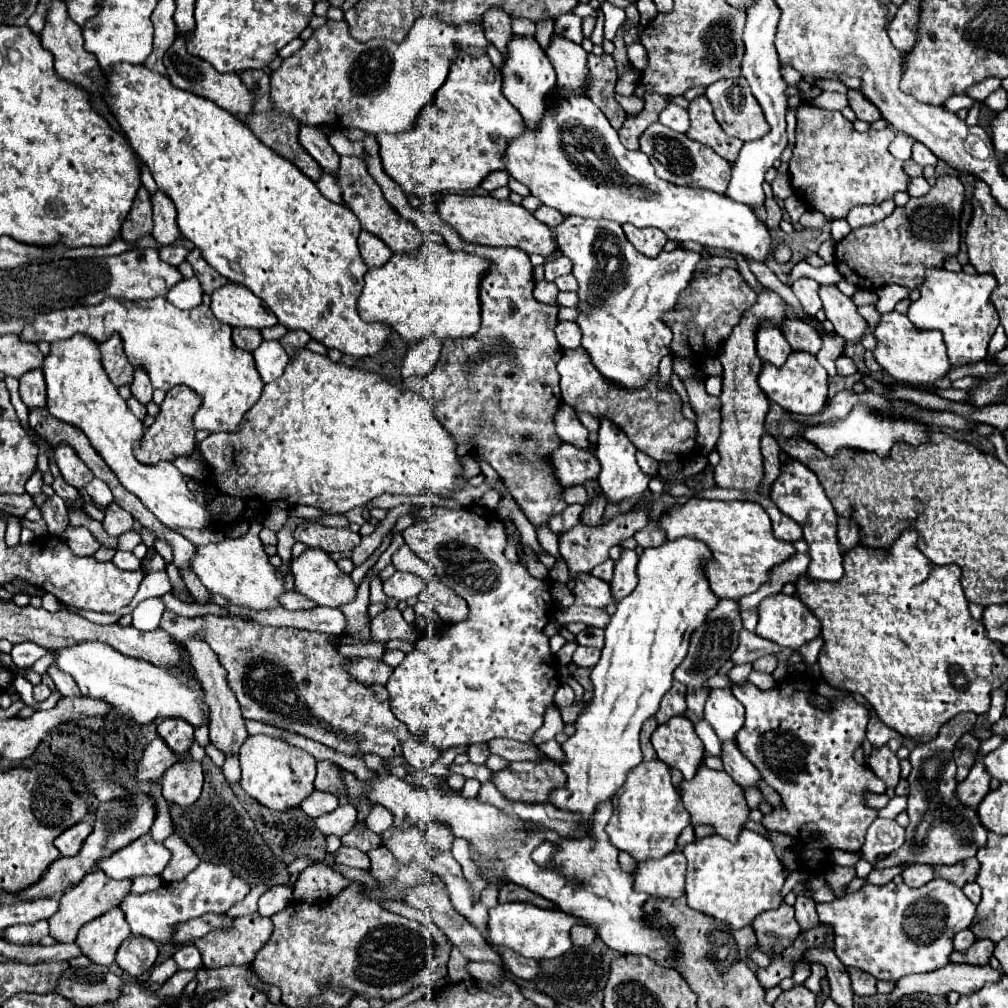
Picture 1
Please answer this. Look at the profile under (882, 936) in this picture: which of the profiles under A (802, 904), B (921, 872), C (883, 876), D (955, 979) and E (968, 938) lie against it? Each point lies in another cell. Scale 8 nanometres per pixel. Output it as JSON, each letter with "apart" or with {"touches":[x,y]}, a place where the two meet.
{"A":{"touches":[817,913]},"B":{"touches":[919,886]},"C":{"touches":[878,885]},"D":{"touches":[922,973]},"E":{"touches":[955,936]}}

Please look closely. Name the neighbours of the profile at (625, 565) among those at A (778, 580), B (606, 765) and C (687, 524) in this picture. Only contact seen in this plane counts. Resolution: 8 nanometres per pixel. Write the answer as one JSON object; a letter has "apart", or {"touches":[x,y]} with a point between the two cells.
{"A":"apart","B":{"touches":[636,584]},"C":"apart"}

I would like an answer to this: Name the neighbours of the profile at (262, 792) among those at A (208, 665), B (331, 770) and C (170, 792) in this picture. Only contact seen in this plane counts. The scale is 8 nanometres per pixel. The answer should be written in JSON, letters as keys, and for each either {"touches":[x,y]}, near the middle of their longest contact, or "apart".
{"A":{"touches":[242,744]},"B":{"touches":[315,775]},"C":"apart"}

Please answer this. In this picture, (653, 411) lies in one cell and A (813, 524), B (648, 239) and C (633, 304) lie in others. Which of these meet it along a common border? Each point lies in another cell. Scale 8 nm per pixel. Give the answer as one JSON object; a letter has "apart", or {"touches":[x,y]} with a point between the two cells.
{"A":"apart","B":"apart","C":{"touches":[606,378]}}

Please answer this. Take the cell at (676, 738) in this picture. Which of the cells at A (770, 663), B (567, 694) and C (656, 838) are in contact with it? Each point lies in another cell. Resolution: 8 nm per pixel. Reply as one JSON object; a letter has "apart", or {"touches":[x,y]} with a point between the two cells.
{"A":"apart","B":"apart","C":{"touches":[663,762]}}

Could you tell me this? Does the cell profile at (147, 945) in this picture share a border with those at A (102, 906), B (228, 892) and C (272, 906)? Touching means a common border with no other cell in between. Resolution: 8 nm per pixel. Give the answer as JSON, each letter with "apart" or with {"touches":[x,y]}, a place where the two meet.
{"A":"apart","B":{"touches":[146,937]},"C":"apart"}

